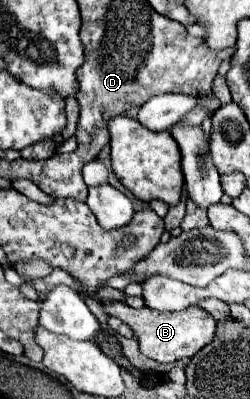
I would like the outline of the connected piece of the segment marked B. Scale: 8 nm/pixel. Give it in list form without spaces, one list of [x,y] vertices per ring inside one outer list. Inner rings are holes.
[[[107,300],[107,302],[103,302],[103,310],[105,310],[107,316],[117,316],[125,324],[129,324],[131,330],[135,332],[137,340],[139,340],[139,350],[147,358],[151,358],[155,362],[161,362],[161,364],[191,358],[215,336],[213,316],[199,306],[191,306],[191,308],[185,308],[181,312],[157,312],[157,310],[151,310],[151,308],[135,310],[131,306],[127,306],[125,302]]]

